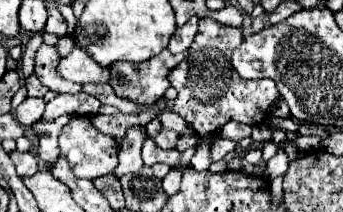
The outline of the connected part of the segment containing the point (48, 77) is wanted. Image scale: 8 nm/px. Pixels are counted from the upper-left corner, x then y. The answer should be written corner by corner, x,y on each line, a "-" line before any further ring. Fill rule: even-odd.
41,44
41,48
37,50
37,56
35,56
35,72
33,74
51,92
57,92
57,94
79,94
81,92
81,84
67,82
67,80
63,80
57,74
55,68
57,68
59,60
61,58
57,54
57,48
47,46
47,44

